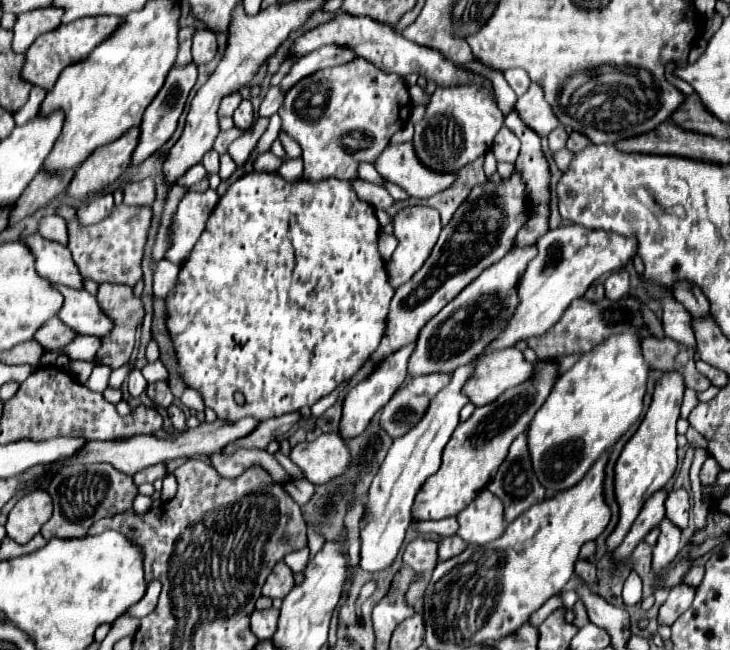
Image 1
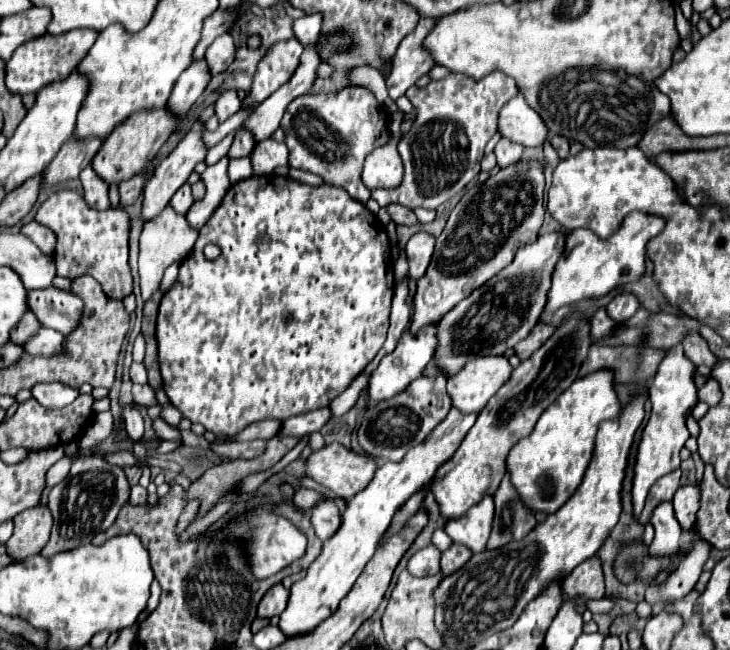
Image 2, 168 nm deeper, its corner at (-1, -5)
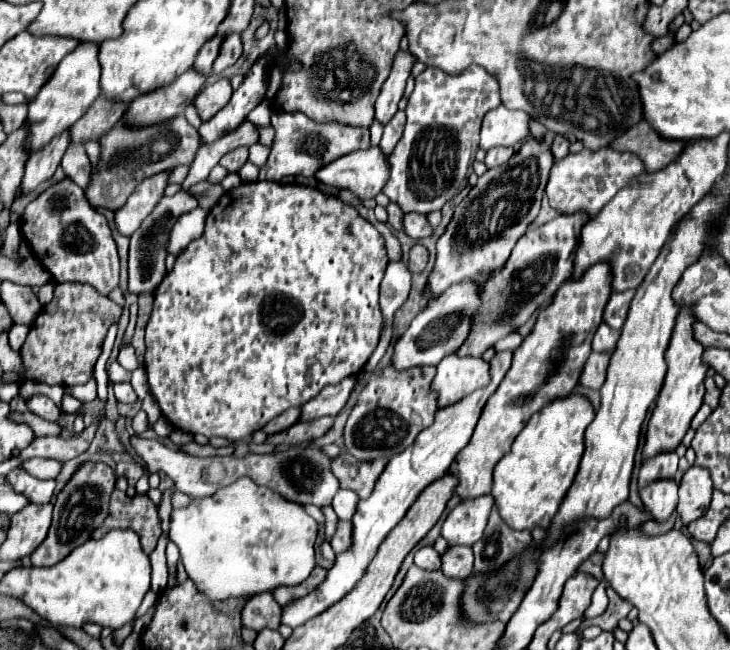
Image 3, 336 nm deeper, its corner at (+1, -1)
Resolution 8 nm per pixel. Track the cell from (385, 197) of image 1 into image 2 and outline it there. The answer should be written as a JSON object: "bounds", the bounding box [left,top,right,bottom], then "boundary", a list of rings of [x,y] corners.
{"bounds":[387,205,417,225],"boundary":[[[387,205],[387,211],[397,225],[417,225],[417,217],[413,215],[413,211],[405,209],[403,205]]]}

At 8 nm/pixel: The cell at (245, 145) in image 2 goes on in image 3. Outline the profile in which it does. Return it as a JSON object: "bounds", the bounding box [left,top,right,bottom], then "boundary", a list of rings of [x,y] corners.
{"bounds":[219,147,247,173],"boundary":[[[239,147],[239,149],[231,151],[231,153],[227,153],[219,163],[221,163],[229,173],[235,173],[235,171],[239,171],[239,169],[243,167],[245,161],[247,161],[247,147]]]}

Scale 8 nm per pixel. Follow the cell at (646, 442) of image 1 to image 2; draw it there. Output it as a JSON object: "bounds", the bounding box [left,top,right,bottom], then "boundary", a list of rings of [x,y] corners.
{"bounds":[631,345,697,519],"boundary":[[[675,345],[673,349],[667,351],[653,381],[649,383],[649,401],[653,403],[653,407],[651,407],[651,417],[641,433],[635,467],[633,467],[631,499],[633,499],[633,517],[635,519],[641,515],[647,493],[657,483],[657,479],[661,479],[665,473],[669,473],[673,469],[679,469],[679,463],[681,463],[679,451],[689,437],[689,431],[685,427],[685,417],[697,403],[697,387],[693,383],[693,371],[695,371],[695,365],[685,357],[683,347]]]}

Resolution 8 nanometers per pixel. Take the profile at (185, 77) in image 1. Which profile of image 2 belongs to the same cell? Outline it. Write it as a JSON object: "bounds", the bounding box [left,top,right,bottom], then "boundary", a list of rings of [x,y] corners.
{"bounds":[165,59,209,117],"boundary":[[[205,59],[193,61],[189,65],[189,69],[185,69],[181,73],[181,77],[177,79],[165,107],[173,109],[173,113],[181,113],[181,117],[185,117],[189,113],[189,109],[193,107],[193,103],[205,91],[207,83],[209,83],[209,67],[207,67]]]}

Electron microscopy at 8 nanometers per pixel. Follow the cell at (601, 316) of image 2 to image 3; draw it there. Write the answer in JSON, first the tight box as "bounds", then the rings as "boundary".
{"bounds":[593,323,619,353],"boundary":[[[601,323],[595,337],[593,337],[593,351],[597,351],[597,353],[607,353],[609,351],[611,353],[617,345],[617,339],[619,339],[619,331]]]}

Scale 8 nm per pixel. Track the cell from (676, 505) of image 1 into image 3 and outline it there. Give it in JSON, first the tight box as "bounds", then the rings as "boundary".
{"bounds":[679,467,713,525],"boundary":[[[689,467],[679,483],[679,517],[683,519],[685,525],[691,521],[699,519],[707,505],[711,503],[711,493],[713,493],[713,481],[707,469],[703,467]]]}

